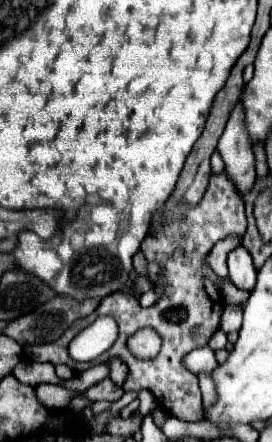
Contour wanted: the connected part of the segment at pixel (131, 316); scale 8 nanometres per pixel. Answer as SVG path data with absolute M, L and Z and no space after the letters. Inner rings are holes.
M225 173L215 175L215 177L209 179L209 187L205 191L205 197L201 199L199 205L187 207L187 213L181 215L181 217L185 217L185 221L181 221L181 225L177 225L175 215L177 215L177 211L169 213L169 221L165 223L165 229L161 233L157 233L157 235L147 237L143 241L143 245L141 245L141 251L145 253L145 257L151 257L151 259L155 259L155 261L159 261L163 265L163 273L165 273L165 279L167 279L165 295L153 307L141 309L139 301L135 301L127 293L111 293L109 297L105 297L101 301L97 313L91 313L89 317L83 317L81 321L75 321L53 343L25 347L25 355L31 361L39 361L39 363L45 363L45 361L49 361L53 365L69 363L69 353L67 353L69 341L79 331L83 331L87 325L91 325L99 315L115 315L115 321L119 325L119 337L113 343L113 347L109 351L105 351L93 363L73 363L71 361L71 367L77 373L81 373L81 371L87 371L93 365L99 365L99 363L107 361L109 357L119 357L129 365L127 391L149 389L155 395L157 403L169 415L173 415L173 417L177 417L181 421L201 421L203 401L201 401L197 375L183 367L183 357L189 351L207 345L211 335L219 329L219 315L223 311L219 285L213 285L213 283L219 283L219 277L211 269L207 269L203 265L203 261L205 261L205 255L213 249L213 245L219 239L225 239L229 235L243 237L245 229L247 229L247 219L245 219L243 199L235 191L233 183L225 177ZM145 327L155 329L159 333L159 337L163 339L163 345L161 345L161 351L159 351L159 355L155 359L145 359L143 361L143 359L137 359L127 349L127 339L133 333L137 333L139 329L145 329Z

